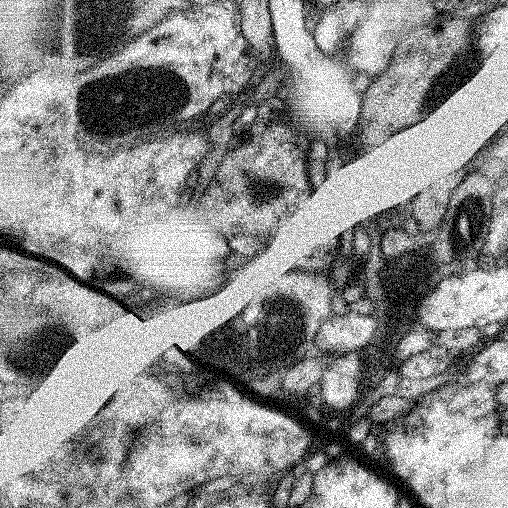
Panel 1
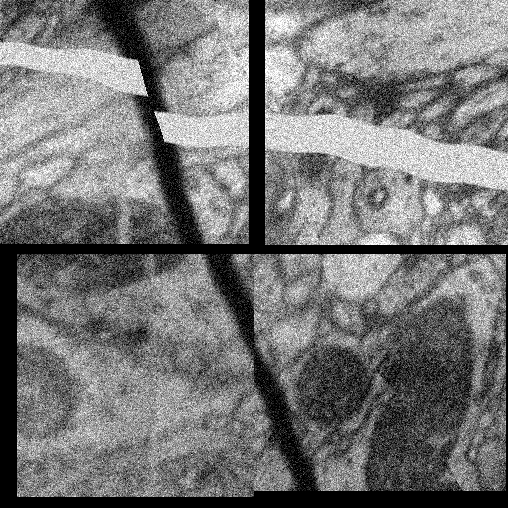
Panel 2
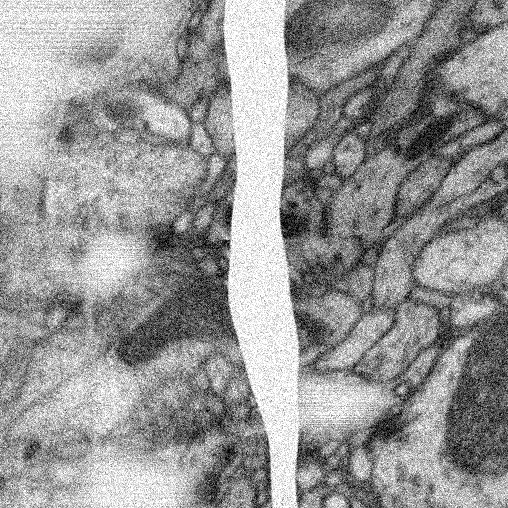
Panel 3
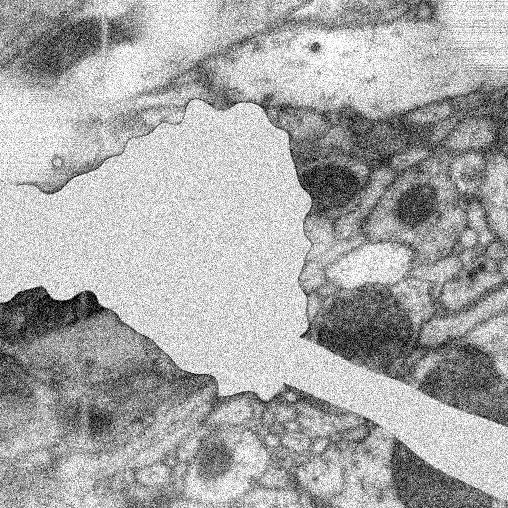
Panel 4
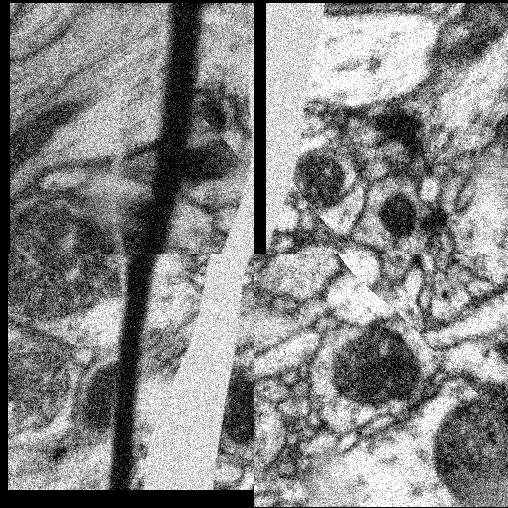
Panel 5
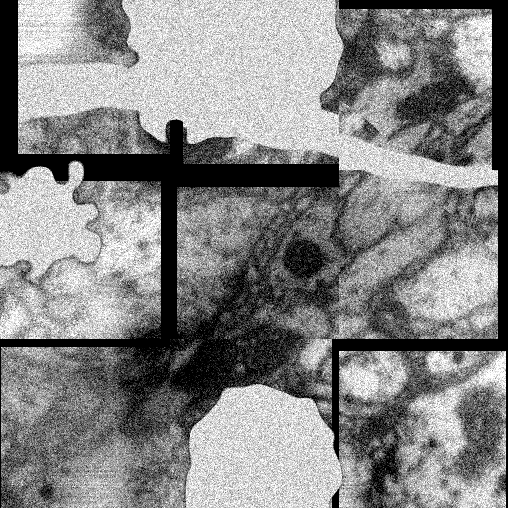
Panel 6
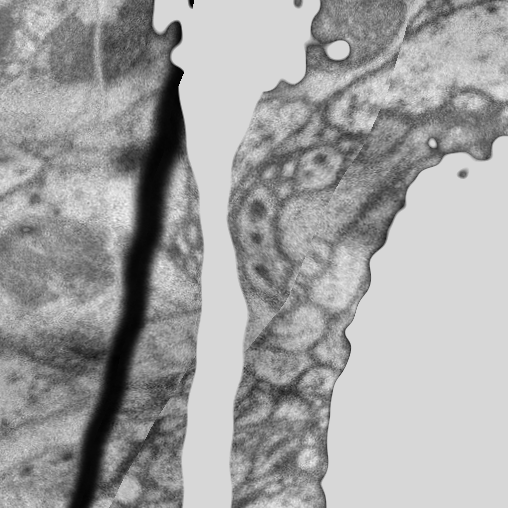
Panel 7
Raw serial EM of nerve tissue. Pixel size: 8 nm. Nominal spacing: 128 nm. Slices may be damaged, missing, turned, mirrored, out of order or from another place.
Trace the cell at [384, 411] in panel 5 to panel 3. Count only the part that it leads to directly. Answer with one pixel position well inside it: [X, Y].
[391, 356]

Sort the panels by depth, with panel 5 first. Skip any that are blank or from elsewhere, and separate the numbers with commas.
5, 4, 2, 7, 3, 6, 1

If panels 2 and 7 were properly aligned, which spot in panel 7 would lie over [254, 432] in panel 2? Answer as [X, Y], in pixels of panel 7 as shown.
[177, 406]

